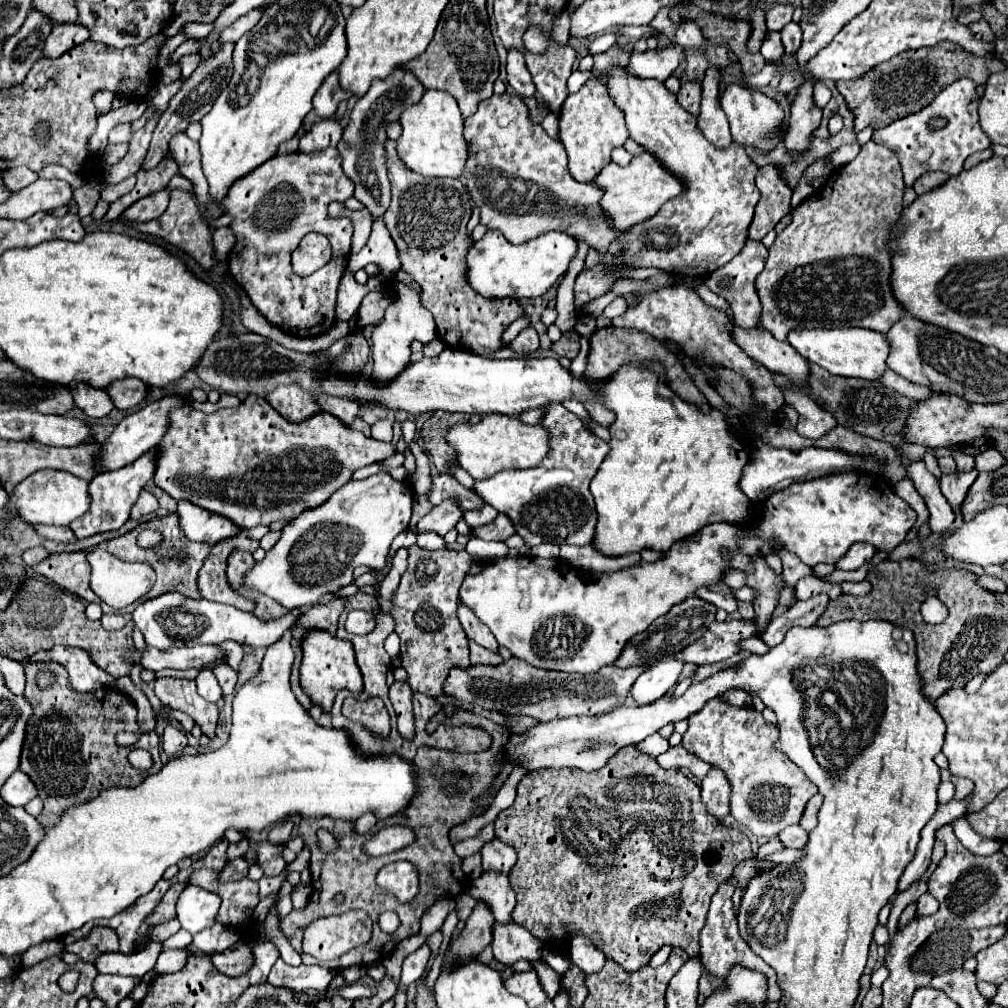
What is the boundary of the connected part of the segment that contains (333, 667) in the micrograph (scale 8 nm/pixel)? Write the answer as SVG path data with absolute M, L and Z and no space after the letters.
M313 630L309 638L305 638L305 654L301 662L301 688L311 698L311 704L319 706L323 712L329 712L333 700L339 690L347 688L351 692L363 690L363 678L359 668L355 666L355 654L347 640L339 640L337 636Z

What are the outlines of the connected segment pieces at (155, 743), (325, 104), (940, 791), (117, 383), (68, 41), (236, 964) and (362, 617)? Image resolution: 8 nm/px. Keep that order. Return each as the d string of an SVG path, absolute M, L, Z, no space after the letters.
M155 732L141 734L141 738L139 738L139 742L137 742L135 746L137 746L137 748L143 748L143 750L147 750L147 752L151 754L151 758L153 758L153 766L151 766L151 770L147 770L149 774L157 772L157 770L163 766L161 760L159 760L159 736L157 736Z
M331 72L323 84L319 86L319 90L313 96L313 110L321 116L321 118L333 118L337 106L341 100L349 100L353 94L343 90L339 86L339 76L337 72Z
M941 780L939 788L937 788L937 798L939 798L939 802L949 802L949 800L953 798L953 794L955 794L955 788L951 786L951 782L949 782L949 780Z
M137 378L113 380L105 390L107 390L111 402L115 404L115 408L119 408L119 410L137 408L145 398L145 386L143 386L143 382L137 382Z
M69 24L69 26L53 26L51 34L45 40L43 46L43 56L45 58L59 58L63 56L67 50L71 50L73 46L81 44L89 40L89 32L85 30L85 26L77 26L77 24Z
M245 940L237 942L237 950L223 950L223 952L213 952L211 954L213 966L227 976L241 976L245 970L249 970L251 958L251 946L245 944Z
M354 610L347 616L347 632L365 636L375 628L375 617L369 612L363 610Z

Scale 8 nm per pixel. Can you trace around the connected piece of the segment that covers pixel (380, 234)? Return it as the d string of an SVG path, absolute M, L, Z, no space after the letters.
M377 220L373 224L373 232L371 232L365 248L359 254L349 258L351 272L357 272L357 270L365 268L367 264L377 264L385 278L395 278L397 270L401 268L395 242L391 240L391 235L383 220Z

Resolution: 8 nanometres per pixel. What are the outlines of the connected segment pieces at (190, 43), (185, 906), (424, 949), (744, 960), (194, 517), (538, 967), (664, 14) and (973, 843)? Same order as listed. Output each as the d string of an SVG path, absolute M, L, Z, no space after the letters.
M188 39L171 56L171 63L176 63L182 56L187 54L197 54L204 40Z
M185 886L177 900L177 918L181 922L181 928L197 934L199 930L215 924L215 914L221 898L217 894L207 892L199 886Z
M423 944L419 950L415 950L413 954L409 954L405 960L403 960L403 974L401 974L401 984L409 986L411 982L419 980L425 972L425 966L427 966L427 960L429 960L429 946Z
M723 882L719 886L719 890L713 894L707 922L705 922L705 926L701 930L701 938L699 938L699 958L703 962L703 968L715 978L727 978L733 966L743 966L749 970L763 972L763 976L767 978L767 996L771 1002L777 1002L781 998L781 990L777 990L777 980L775 980L773 970L769 970L769 966L765 966L761 962L761 958L757 958L753 954L753 950L749 950L749 946L745 946L745 940L741 940L741 936L737 934L737 926L733 922L733 900L731 900L733 890L735 888L729 882Z
M179 502L177 514L179 514L179 522L181 522L185 536L193 542L217 544L217 542L229 540L241 532L239 526L229 522L229 518L203 510L191 502Z
M543 960L533 962L533 970L537 972L543 990L547 990L547 996L549 998L555 998L557 996L557 990L559 990L559 974L553 968L549 968Z
M666 6L661 8L656 17L651 22L650 26L656 29L657 32L663 33L668 36L672 44L676 44L675 32L677 25L674 25L669 20L669 12L671 8Z
M963 818L955 822L955 834L961 836L961 842L963 842L963 846L965 846L969 852L979 854L979 856L989 856L989 854L993 854L993 852L999 852L999 850L1001 850L1001 844L1003 844L1001 840L991 840L991 838L983 838L983 836L975 834L975 832L969 828L967 820L963 820Z

